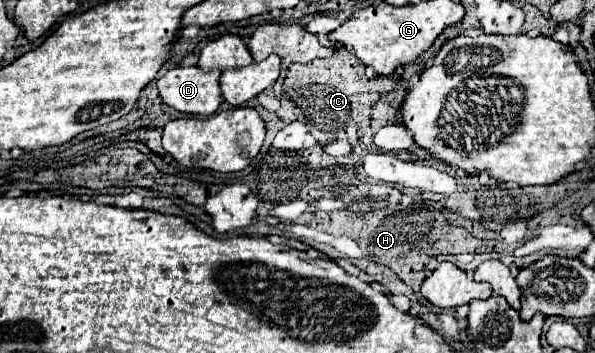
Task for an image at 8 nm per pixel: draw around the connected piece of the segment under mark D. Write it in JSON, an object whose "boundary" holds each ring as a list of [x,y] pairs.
{"boundary":[[[177,65],[159,77],[157,89],[161,99],[181,113],[213,115],[223,103],[219,79],[219,69],[203,71],[197,65]]]}

